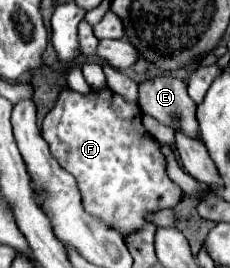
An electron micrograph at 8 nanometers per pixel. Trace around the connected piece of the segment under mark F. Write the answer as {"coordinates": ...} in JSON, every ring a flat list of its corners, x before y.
{"coordinates":[[64,87,54,107,44,117,42,137,48,143,50,153,58,161,58,165,74,175,82,193,84,211,92,217,98,217,108,227,118,229,124,237,142,229,148,223,146,217,150,213,176,207,184,195,182,189,168,177,166,157,160,151,160,143,142,125,142,111,138,103,126,101,120,93,114,93,112,89,92,89,90,93,82,95]]}

